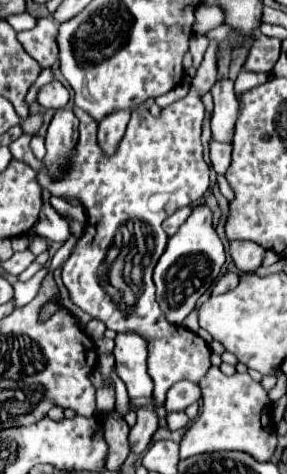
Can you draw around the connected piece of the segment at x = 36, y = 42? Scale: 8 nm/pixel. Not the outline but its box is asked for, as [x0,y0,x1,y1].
[18,16,58,66]

